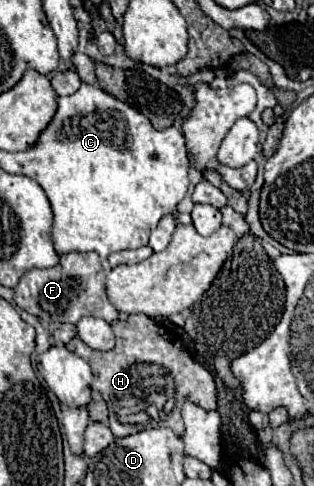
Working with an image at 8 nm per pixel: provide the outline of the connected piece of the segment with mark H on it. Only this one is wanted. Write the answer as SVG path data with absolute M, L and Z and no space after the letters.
M134 314L128 320L116 320L112 330L116 334L116 348L110 352L92 350L80 338L72 338L66 348L90 364L94 372L92 390L104 396L110 410L110 430L116 438L162 426L182 436L184 422L180 410L184 400L204 410L216 410L216 384L212 374L192 360L182 348L182 342L168 334L166 328L144 314Z

